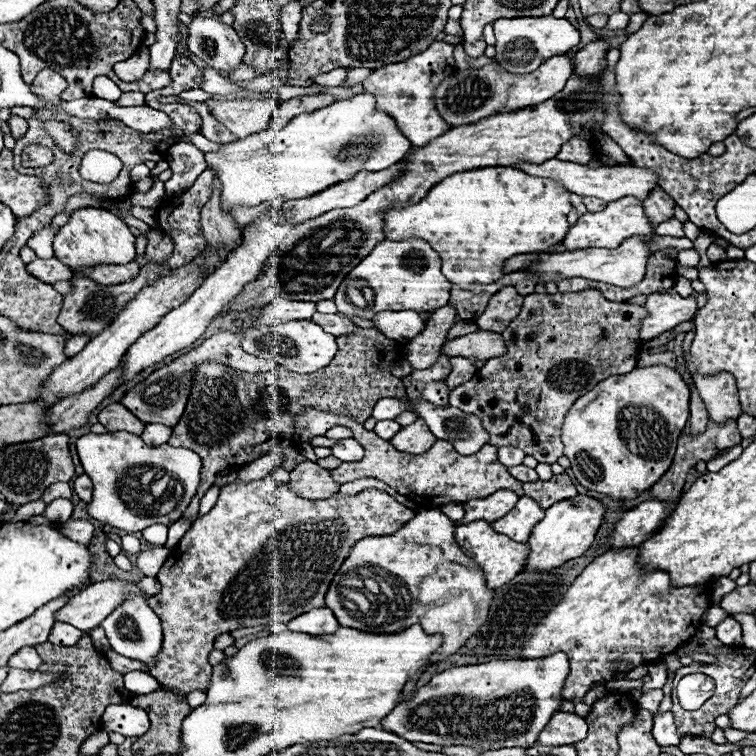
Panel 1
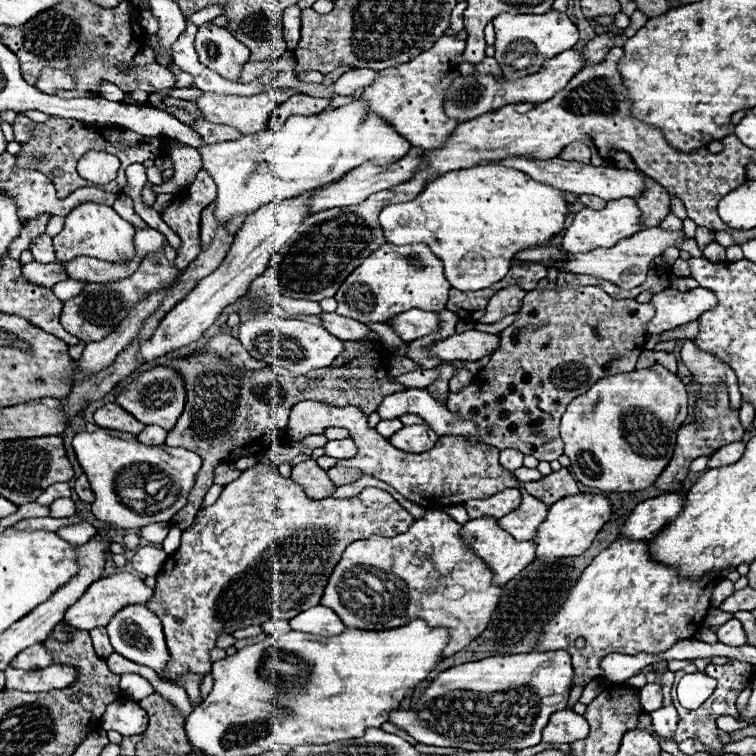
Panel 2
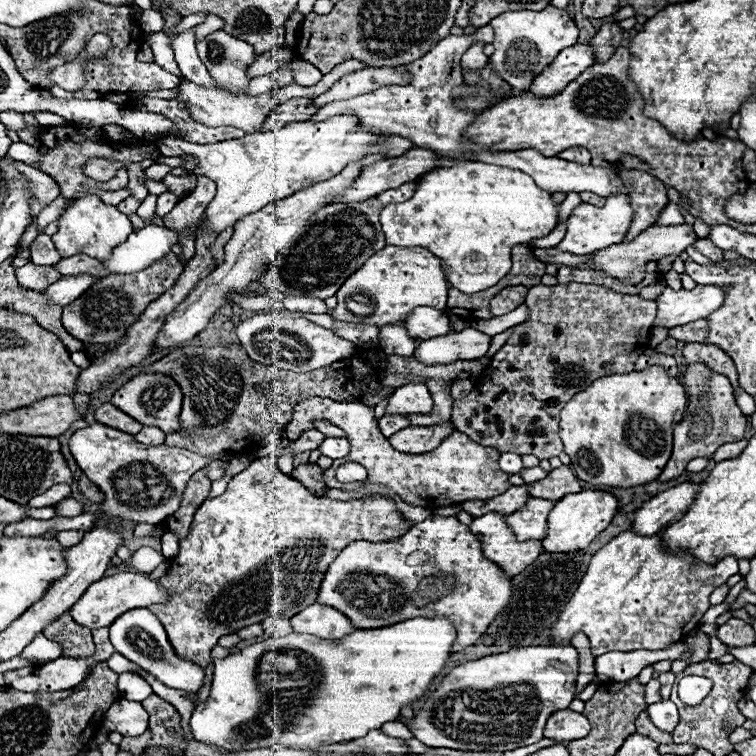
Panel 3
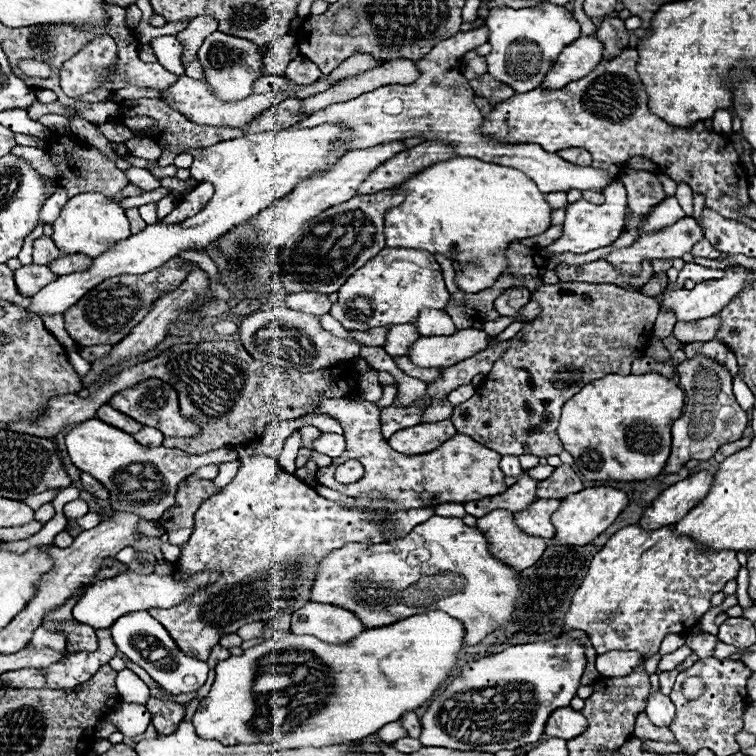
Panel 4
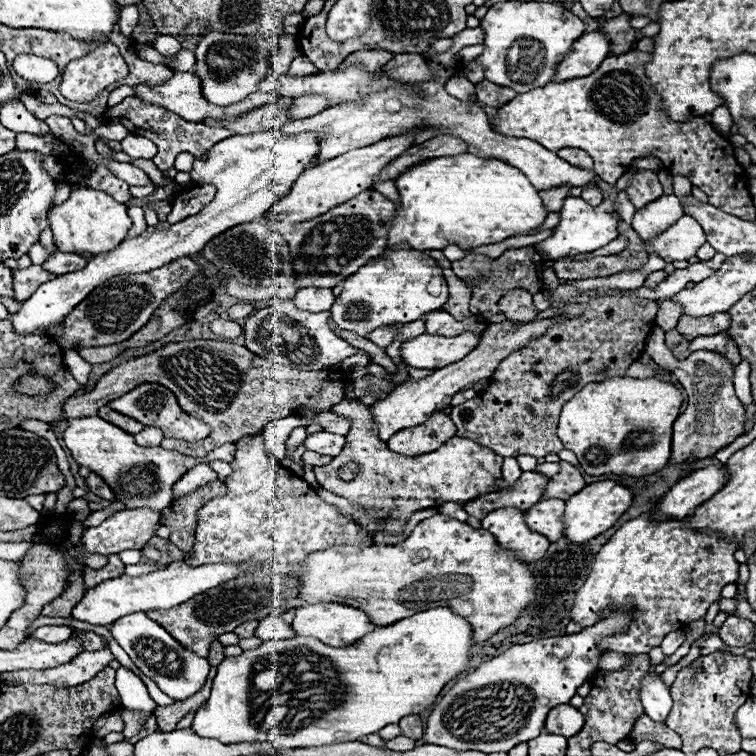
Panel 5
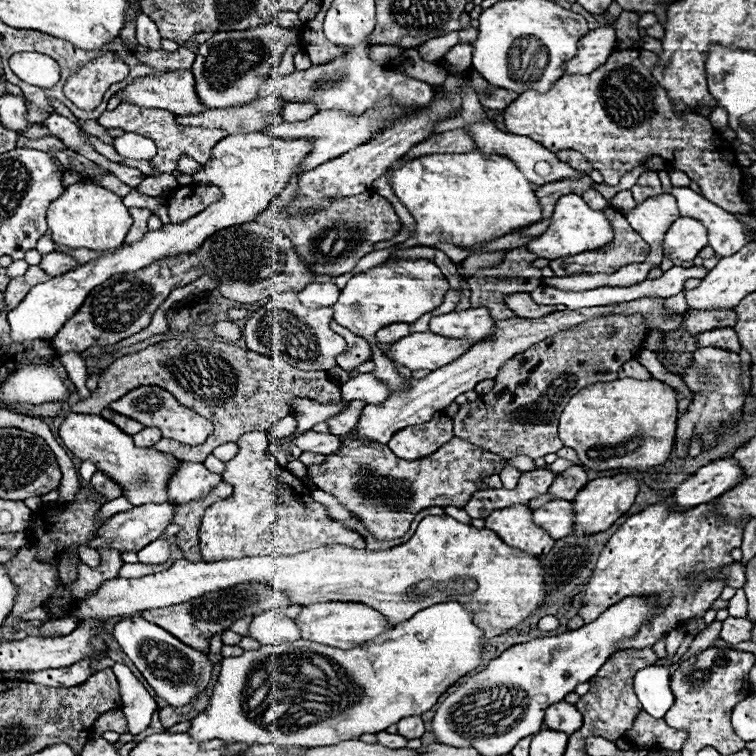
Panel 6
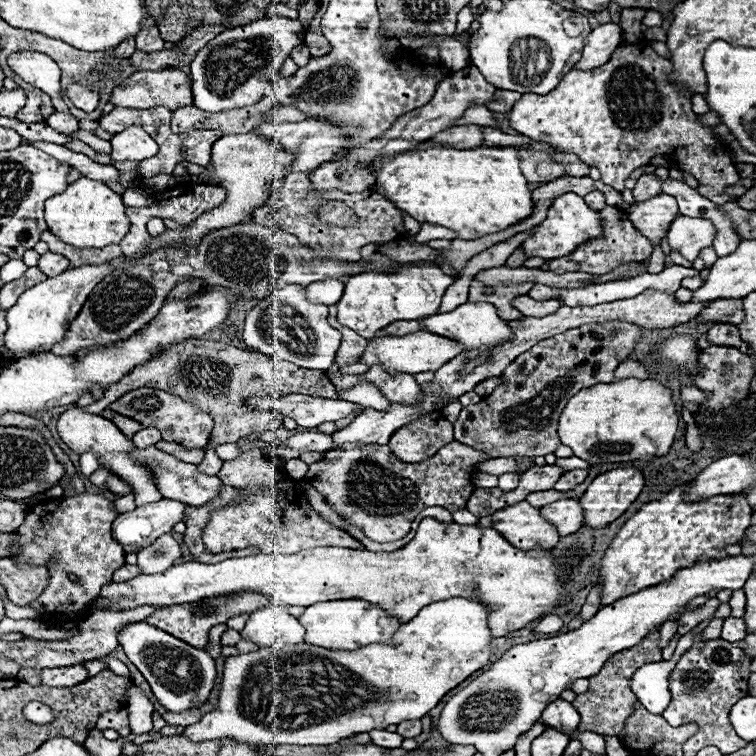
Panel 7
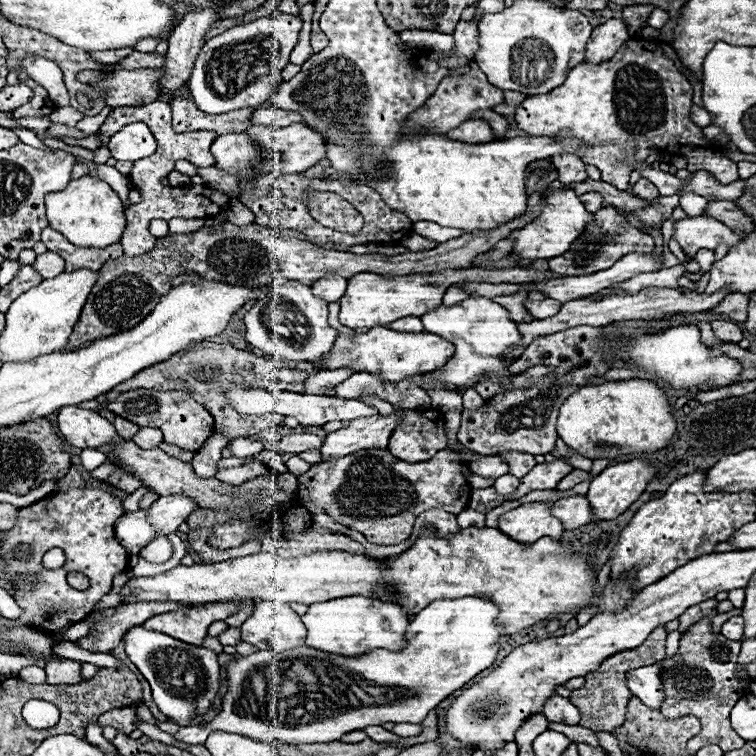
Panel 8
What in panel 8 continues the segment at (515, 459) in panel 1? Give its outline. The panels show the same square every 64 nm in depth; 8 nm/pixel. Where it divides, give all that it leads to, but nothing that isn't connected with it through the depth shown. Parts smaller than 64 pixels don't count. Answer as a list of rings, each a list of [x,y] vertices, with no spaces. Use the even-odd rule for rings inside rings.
[[[504,474],[504,476],[500,476],[500,478],[496,478],[496,482],[494,482],[494,488],[496,488],[496,492],[500,494],[500,496],[512,496],[514,494],[514,490],[518,488],[518,478],[512,478],[512,474]]]

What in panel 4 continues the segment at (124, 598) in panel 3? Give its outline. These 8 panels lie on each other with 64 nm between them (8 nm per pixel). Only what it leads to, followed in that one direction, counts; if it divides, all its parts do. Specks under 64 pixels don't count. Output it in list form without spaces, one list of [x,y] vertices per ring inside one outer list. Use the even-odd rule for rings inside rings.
[[[204,570],[204,572],[192,574],[186,580],[176,580],[174,574],[158,576],[158,574],[126,572],[116,578],[108,578],[108,580],[90,584],[86,594],[78,600],[78,604],[74,608],[74,620],[78,620],[80,624],[88,624],[94,630],[110,628],[112,622],[116,622],[120,616],[130,614],[130,612],[150,610],[150,608],[172,608],[172,606],[184,602],[186,598],[190,598],[198,588],[212,584],[218,578],[220,578],[220,572],[216,572],[216,570]]]

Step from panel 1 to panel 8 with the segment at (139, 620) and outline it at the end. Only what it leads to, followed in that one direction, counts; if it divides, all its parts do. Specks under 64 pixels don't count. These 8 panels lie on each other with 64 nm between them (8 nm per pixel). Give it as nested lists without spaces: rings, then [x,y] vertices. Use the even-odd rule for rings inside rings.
[[[144,626],[132,628],[124,636],[126,654],[152,686],[152,696],[160,712],[180,726],[192,726],[192,718],[206,714],[212,700],[220,690],[220,664],[218,654],[210,648],[192,646],[166,634],[144,630]]]

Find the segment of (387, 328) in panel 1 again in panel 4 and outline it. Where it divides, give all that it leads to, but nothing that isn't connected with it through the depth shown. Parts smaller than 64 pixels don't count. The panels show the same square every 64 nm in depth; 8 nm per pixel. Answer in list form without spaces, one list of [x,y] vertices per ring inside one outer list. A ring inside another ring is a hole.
[[[422,310],[416,318],[416,326],[420,334],[424,336],[436,336],[436,334],[456,334],[456,326],[452,318],[444,310]]]

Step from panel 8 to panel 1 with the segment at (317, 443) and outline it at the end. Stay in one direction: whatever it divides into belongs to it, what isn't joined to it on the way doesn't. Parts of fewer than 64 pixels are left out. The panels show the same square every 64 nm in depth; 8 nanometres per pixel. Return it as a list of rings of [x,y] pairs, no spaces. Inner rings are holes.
[[[346,438],[336,442],[334,446],[330,446],[332,456],[340,458],[342,462],[356,462],[360,456],[364,456],[364,450],[360,448],[360,444],[354,438]]]

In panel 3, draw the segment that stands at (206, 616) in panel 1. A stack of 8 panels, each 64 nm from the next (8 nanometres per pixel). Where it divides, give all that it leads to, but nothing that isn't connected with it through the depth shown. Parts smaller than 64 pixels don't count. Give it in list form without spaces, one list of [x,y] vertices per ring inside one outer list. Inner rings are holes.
[[[256,458],[230,480],[222,496],[206,499],[196,510],[190,532],[180,542],[178,556],[168,560],[170,568],[166,576],[160,578],[174,598],[166,606],[150,606],[148,610],[164,624],[176,654],[206,668],[210,664],[210,650],[220,636],[238,632],[240,628],[258,624],[270,616],[290,618],[304,610],[304,606],[314,604],[324,570],[332,562],[332,556],[344,546],[354,540],[396,540],[408,528],[410,526],[402,520],[390,498],[372,496],[340,502],[326,496],[314,496],[298,480],[282,474],[276,466],[276,458]]]

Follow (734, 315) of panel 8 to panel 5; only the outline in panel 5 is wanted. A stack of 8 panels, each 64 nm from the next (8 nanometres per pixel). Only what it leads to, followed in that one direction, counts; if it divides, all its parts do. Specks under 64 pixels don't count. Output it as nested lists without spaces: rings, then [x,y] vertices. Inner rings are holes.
[[[716,312],[710,316],[682,316],[678,320],[678,332],[684,334],[688,340],[704,334],[718,334],[730,326],[730,316],[726,312]]]

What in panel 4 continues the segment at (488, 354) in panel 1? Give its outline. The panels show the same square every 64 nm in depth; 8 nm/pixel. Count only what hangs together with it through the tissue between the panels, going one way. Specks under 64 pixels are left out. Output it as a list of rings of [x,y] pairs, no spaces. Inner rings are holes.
[[[476,328],[458,330],[452,336],[420,336],[410,346],[408,358],[420,368],[446,368],[484,350],[486,344],[488,334]]]

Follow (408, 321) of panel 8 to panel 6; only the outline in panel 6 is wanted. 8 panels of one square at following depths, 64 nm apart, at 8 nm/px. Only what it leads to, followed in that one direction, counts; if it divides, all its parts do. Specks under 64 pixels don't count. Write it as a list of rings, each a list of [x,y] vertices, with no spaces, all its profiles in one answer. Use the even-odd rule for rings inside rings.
[[[398,322],[398,324],[390,324],[390,326],[384,326],[382,330],[376,332],[376,340],[380,344],[388,344],[388,342],[394,342],[394,340],[400,340],[404,336],[410,334],[410,324],[404,324],[404,322]]]

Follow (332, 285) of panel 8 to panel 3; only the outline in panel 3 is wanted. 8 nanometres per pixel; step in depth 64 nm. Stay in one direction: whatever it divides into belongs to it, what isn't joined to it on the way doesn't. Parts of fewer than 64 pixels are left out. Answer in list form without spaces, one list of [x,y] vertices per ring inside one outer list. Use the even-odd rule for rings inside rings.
[[[284,296],[284,308],[290,312],[304,312],[304,314],[326,314],[328,306],[320,298],[310,296]]]

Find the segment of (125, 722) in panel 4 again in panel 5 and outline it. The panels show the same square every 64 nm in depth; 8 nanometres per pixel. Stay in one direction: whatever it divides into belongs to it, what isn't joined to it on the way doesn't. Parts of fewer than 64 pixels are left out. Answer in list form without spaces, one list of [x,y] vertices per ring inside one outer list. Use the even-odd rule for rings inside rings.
[[[120,710],[120,716],[122,716],[122,720],[124,720],[124,724],[126,724],[126,728],[124,728],[124,738],[128,740],[128,738],[132,738],[132,736],[136,736],[142,728],[144,728],[144,720],[140,718],[140,714],[132,714],[132,712],[128,712],[128,710]]]

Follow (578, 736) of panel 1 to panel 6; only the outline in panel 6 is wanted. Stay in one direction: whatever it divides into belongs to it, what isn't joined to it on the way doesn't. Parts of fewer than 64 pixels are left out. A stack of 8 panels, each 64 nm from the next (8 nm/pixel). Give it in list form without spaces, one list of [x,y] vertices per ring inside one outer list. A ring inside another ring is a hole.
[[[556,702],[546,708],[544,726],[550,730],[566,732],[570,736],[582,726],[582,714],[568,702]]]

